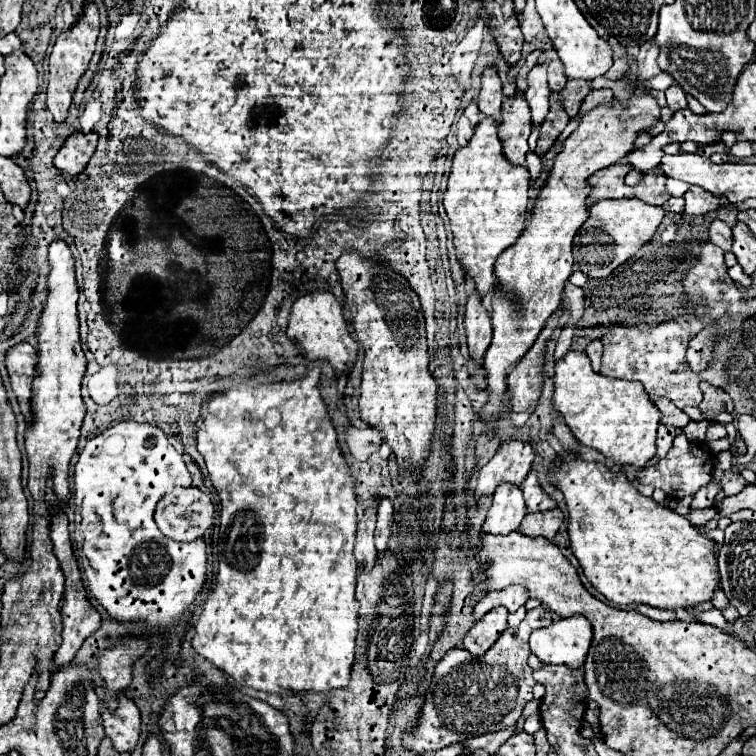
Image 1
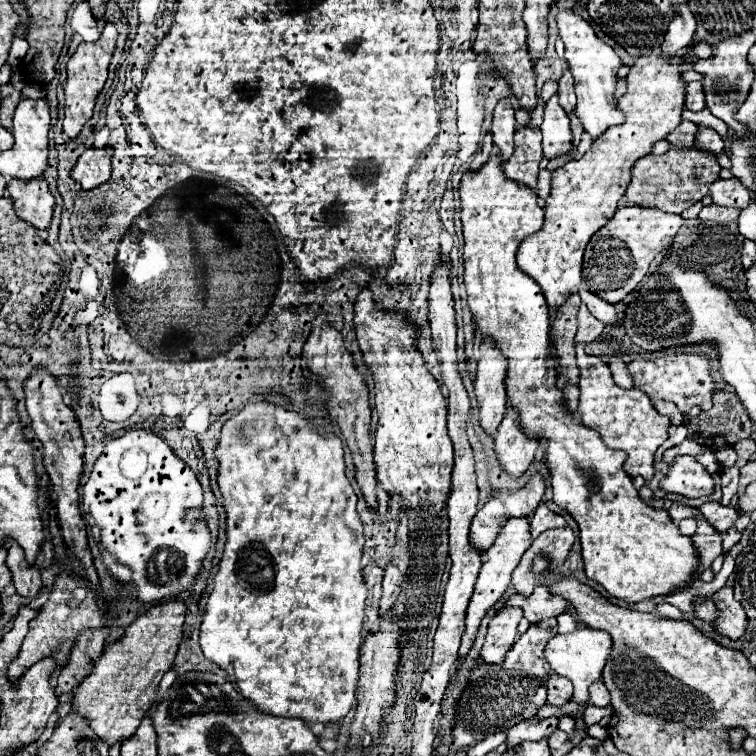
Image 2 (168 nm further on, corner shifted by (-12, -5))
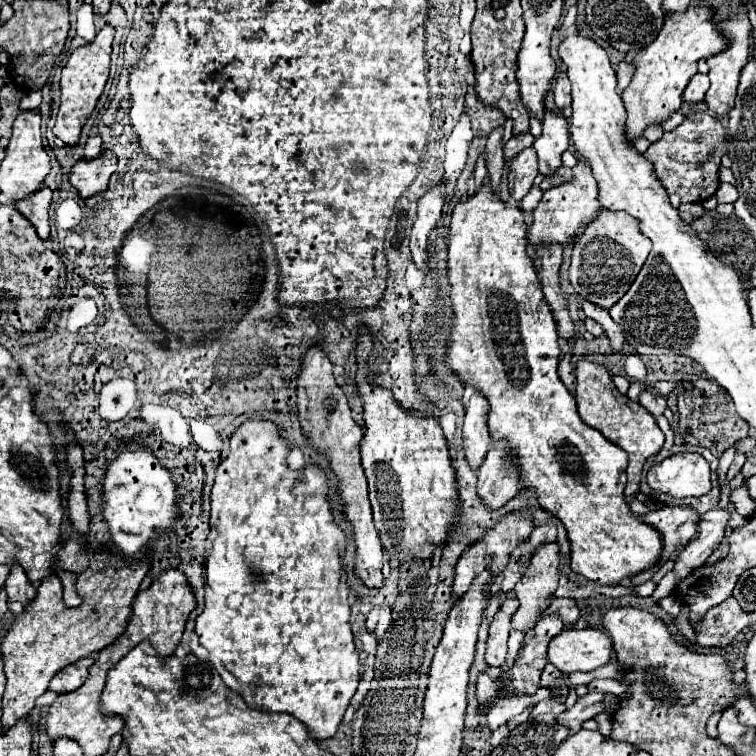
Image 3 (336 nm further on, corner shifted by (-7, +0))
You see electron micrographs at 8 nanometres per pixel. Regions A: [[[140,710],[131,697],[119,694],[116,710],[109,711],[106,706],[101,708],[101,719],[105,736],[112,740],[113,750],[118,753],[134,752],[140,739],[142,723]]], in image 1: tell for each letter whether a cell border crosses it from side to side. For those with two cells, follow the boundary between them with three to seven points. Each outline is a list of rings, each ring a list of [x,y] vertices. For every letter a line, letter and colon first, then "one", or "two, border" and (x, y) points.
A: one

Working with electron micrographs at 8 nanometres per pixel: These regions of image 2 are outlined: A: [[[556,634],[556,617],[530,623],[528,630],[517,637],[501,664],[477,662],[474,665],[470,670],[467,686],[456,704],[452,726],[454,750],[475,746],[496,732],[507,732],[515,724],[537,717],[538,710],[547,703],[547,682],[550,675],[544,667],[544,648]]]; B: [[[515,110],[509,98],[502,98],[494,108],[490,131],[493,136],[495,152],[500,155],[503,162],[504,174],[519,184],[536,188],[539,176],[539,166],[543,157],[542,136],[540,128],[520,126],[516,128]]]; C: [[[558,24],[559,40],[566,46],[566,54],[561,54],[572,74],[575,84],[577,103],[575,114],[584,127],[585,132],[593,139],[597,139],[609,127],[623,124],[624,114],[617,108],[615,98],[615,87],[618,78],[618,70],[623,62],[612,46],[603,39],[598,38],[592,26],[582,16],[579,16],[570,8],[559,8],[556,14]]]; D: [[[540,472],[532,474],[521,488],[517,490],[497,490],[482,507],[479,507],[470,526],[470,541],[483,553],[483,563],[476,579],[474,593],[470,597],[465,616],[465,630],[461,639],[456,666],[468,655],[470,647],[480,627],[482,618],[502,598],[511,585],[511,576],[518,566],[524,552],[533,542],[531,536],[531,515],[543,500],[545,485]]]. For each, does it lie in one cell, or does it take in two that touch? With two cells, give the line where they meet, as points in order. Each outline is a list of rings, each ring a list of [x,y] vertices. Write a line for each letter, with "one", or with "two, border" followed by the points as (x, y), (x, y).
A: one
B: two, border (516, 128), (512, 138), (513, 151), (504, 163)
C: one
D: two, border (530, 516), (509, 516), (499, 527), (491, 544), (482, 552)

